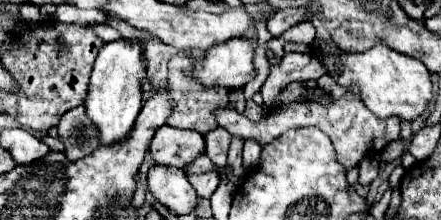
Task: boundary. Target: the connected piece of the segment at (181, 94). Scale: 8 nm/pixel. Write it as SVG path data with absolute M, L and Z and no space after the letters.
M168 64L170 76L174 76L174 96L176 96L176 128L190 128L200 134L214 130L218 124L214 120L214 110L228 106L228 88L204 88L184 74L174 74L174 64Z

